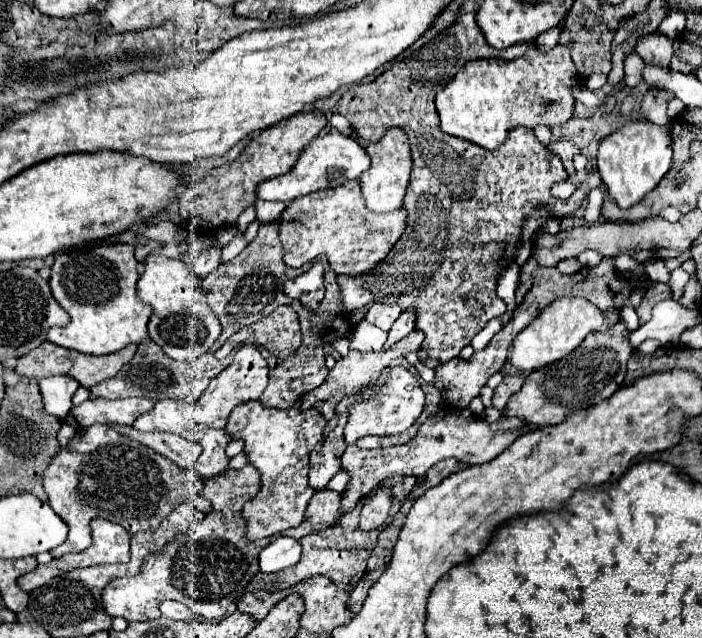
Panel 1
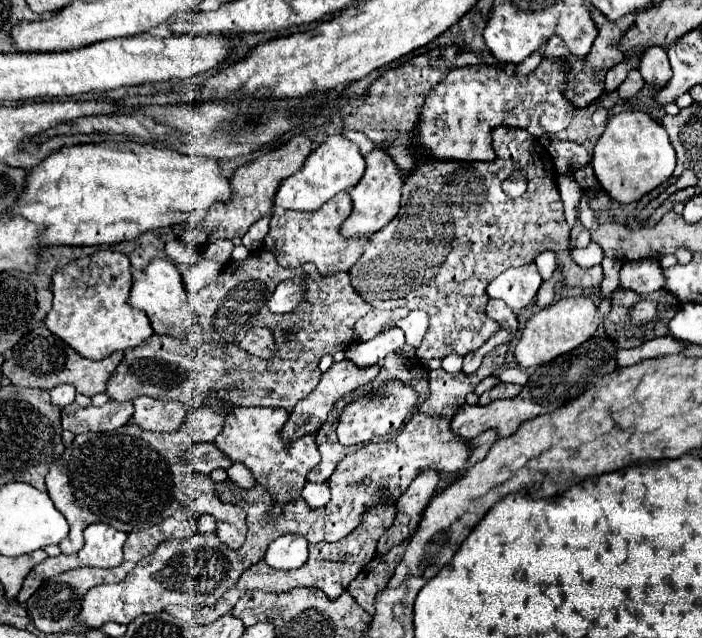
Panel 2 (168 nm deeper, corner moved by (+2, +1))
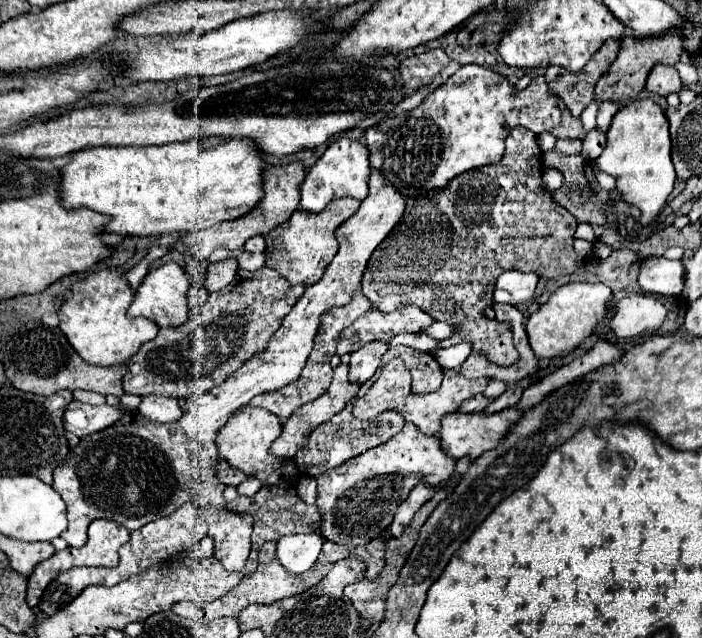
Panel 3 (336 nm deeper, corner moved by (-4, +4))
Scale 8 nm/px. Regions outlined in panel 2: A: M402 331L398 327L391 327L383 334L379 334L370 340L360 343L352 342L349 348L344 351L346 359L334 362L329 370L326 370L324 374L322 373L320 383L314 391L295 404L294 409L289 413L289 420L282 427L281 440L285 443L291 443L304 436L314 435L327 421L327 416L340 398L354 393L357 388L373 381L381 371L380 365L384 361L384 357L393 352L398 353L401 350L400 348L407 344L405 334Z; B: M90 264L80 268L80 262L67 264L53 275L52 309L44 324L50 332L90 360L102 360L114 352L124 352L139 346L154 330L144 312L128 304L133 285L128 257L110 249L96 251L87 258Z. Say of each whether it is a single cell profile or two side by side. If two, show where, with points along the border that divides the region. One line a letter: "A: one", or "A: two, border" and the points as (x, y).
A: two, border (345, 359), (349, 359), (359, 367), (379, 365)
B: one

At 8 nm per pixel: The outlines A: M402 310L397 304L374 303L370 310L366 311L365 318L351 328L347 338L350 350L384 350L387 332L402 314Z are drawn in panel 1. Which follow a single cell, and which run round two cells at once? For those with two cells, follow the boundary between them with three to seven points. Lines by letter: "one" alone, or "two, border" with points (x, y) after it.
A: two, border (365, 317), (369, 322), (386, 332)

